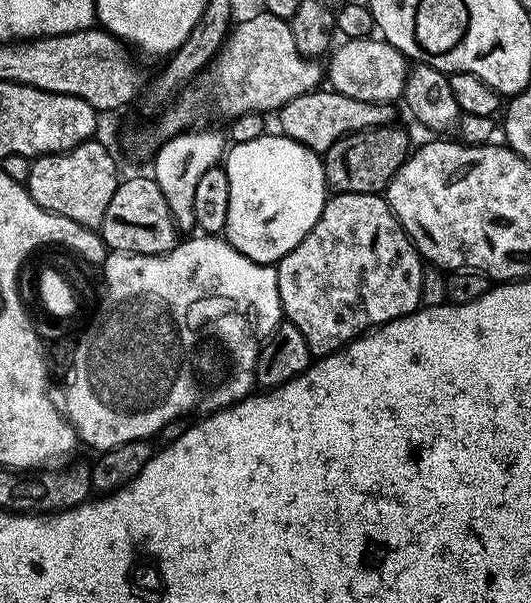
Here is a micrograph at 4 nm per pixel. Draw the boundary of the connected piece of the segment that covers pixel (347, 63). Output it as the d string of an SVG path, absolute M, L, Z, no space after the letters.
M379 36L349 38L340 43L340 46L338 43L330 51L325 62L325 78L330 89L353 100L366 102L395 104L402 99L409 62L397 48L393 48Z

